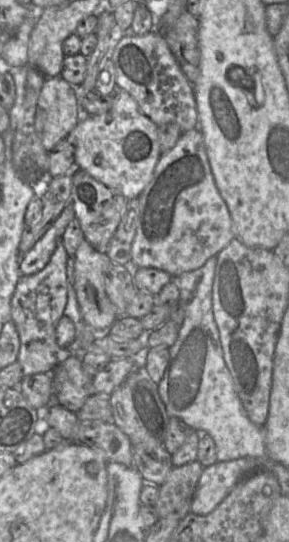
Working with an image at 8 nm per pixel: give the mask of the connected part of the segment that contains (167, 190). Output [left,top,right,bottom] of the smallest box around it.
[131,127,236,277]

